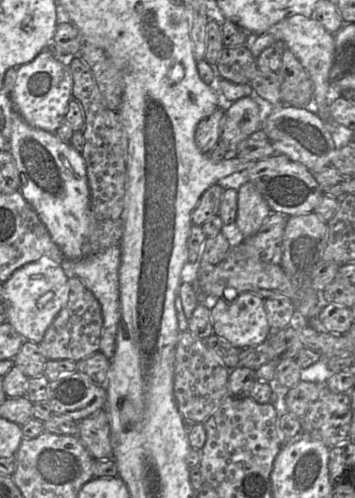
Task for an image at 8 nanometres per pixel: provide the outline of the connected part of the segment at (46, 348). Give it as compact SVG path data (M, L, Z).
M77 277L69 278L69 298L38 344L47 360L78 362L99 351L103 316L99 301Z

